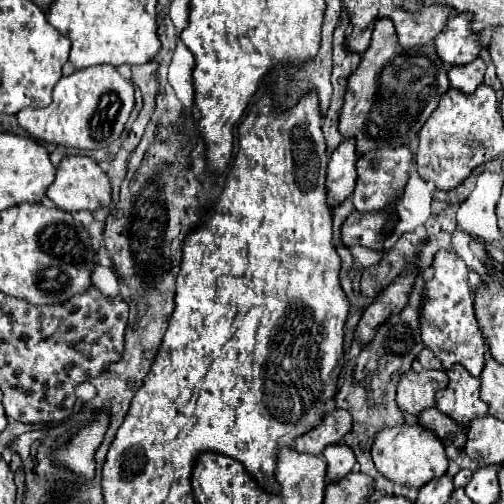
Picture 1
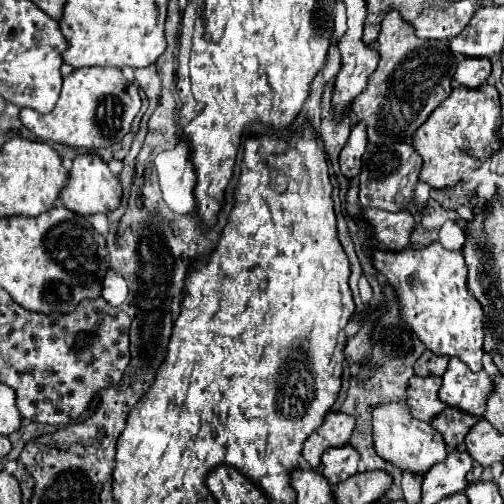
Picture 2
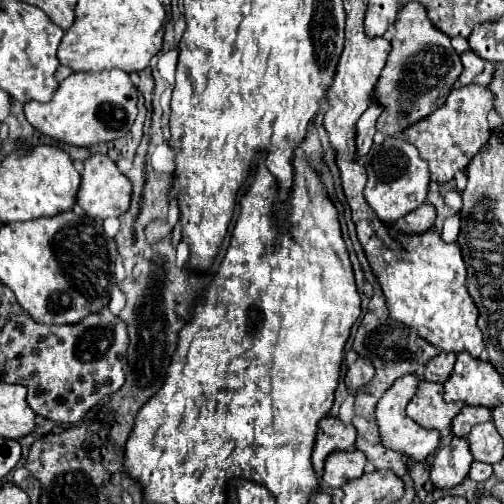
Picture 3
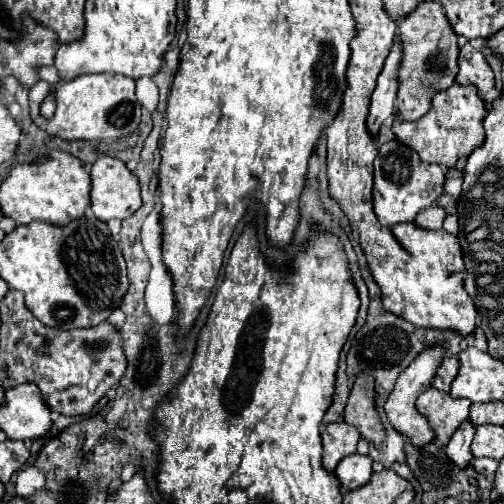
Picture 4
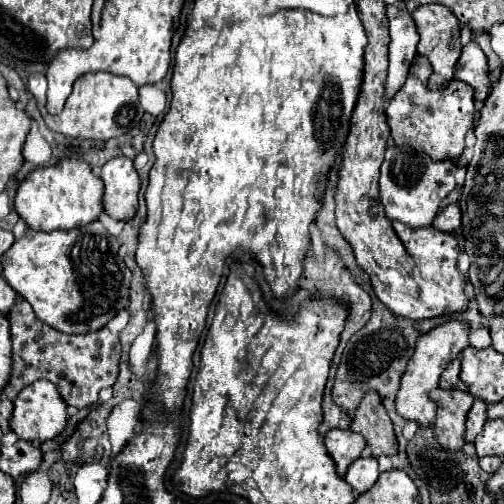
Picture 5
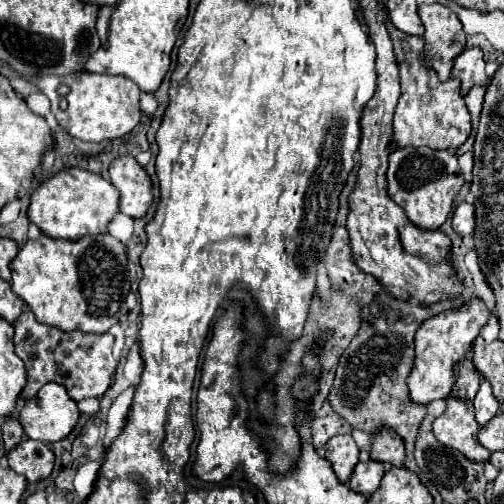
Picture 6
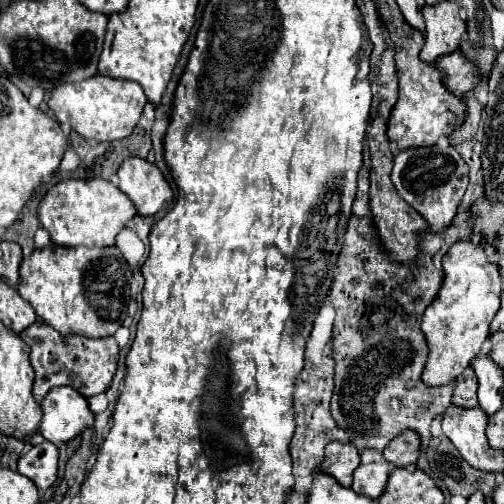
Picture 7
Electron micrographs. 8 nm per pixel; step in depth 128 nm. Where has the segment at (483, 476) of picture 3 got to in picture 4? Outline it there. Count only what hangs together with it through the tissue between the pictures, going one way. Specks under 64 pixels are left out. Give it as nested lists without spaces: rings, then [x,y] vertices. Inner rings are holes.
[[[476,458],[476,460],[472,462],[472,466],[474,466],[474,470],[476,470],[478,474],[482,474],[482,476],[486,476],[486,478],[494,478],[494,474],[496,474],[496,470],[498,470],[498,462],[496,462],[496,460],[488,460],[488,458]]]

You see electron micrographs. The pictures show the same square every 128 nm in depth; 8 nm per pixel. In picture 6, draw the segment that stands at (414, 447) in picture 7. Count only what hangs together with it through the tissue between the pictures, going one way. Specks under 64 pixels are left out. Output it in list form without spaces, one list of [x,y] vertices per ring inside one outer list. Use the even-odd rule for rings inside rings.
[[[378,428],[370,444],[370,458],[390,462],[400,468],[404,464],[404,442],[392,428]]]

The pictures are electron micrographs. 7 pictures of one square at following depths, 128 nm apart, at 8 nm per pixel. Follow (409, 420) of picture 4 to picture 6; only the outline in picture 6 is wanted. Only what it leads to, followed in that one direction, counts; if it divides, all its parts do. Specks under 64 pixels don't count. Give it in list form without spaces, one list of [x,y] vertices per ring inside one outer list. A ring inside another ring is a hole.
[[[472,298],[458,310],[442,312],[430,320],[426,320],[418,332],[416,332],[416,358],[414,368],[406,380],[408,384],[408,396],[414,404],[430,404],[434,400],[442,400],[450,396],[452,390],[452,368],[456,362],[460,362],[460,356],[472,348],[472,342],[476,340],[480,328],[488,322],[490,310],[480,298]]]

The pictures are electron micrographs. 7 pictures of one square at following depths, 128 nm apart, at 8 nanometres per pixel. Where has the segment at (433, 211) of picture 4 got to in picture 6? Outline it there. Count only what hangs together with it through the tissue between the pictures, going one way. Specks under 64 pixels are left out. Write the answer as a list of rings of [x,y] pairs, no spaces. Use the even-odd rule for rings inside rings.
[[[462,202],[456,206],[452,216],[452,228],[460,236],[470,236],[474,232],[474,208],[470,202]]]

